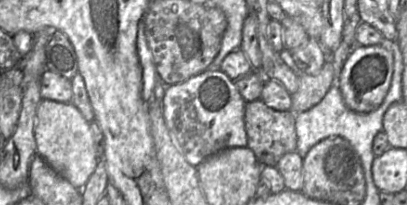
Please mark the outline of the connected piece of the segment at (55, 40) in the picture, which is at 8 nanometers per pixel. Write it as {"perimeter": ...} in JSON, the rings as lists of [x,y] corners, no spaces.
{"perimeter":[[[53,30],[46,45],[46,69],[71,80],[78,73],[75,50],[68,37]]]}

